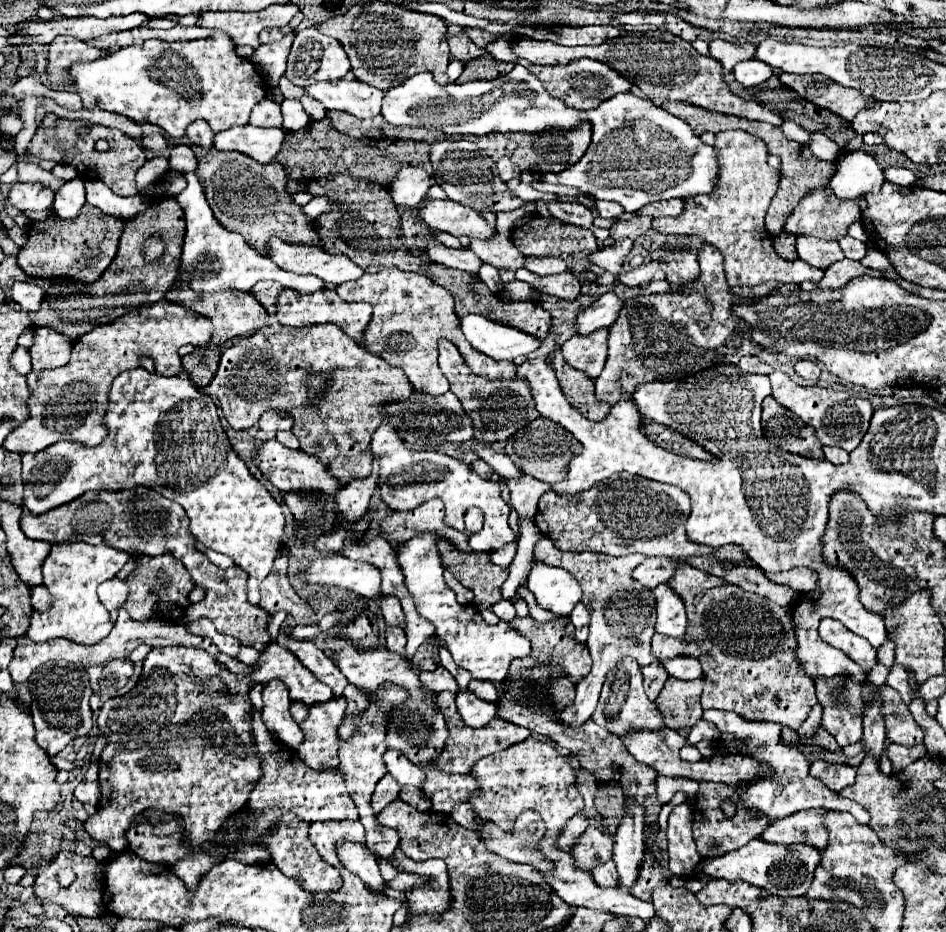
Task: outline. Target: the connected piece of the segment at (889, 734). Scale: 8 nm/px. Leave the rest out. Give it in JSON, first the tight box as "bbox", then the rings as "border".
{"bbox":[860,684,922,746],"border":[[[862,684],[862,712],[860,716],[866,714],[866,706],[872,702],[872,696],[880,694],[882,698],[882,716],[884,716],[884,726],[886,726],[886,738],[894,744],[902,746],[916,746],[922,742],[922,730],[914,722],[912,714],[908,712],[908,706],[904,700],[894,692],[890,686],[874,686],[874,684]]]}

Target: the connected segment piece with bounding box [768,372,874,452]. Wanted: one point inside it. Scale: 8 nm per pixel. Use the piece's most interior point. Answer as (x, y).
(840, 419)

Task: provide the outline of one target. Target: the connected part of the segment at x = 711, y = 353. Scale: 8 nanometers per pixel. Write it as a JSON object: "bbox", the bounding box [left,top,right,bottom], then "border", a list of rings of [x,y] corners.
{"bbox":[596,244,762,406],"border":[[[704,244],[704,248],[698,254],[700,262],[700,278],[692,284],[686,284],[686,292],[670,290],[670,294],[650,294],[650,296],[636,296],[626,302],[616,322],[610,326],[610,338],[608,338],[608,360],[602,370],[602,374],[596,380],[596,396],[600,402],[608,402],[614,406],[622,400],[622,396],[630,396],[636,384],[640,382],[654,382],[654,380],[678,380],[686,378],[690,374],[696,374],[700,370],[718,366],[718,364],[738,364],[742,356],[758,354],[762,348],[758,348],[748,334],[748,328],[742,320],[738,320],[732,312],[732,306],[736,302],[750,304],[752,298],[738,298],[730,294],[730,286],[724,278],[722,268],[722,254],[714,250],[714,246]]]}

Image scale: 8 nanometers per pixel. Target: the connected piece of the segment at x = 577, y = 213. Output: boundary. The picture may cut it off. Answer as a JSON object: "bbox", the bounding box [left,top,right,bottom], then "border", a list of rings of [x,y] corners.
{"bbox":[546,202,608,238],"border":[[[546,202],[546,206],[548,206],[548,212],[550,212],[554,218],[558,218],[558,220],[562,220],[562,222],[566,222],[566,224],[590,228],[594,234],[604,234],[604,238],[608,238],[608,230],[596,228],[596,226],[592,224],[594,216],[592,216],[592,210],[590,210],[590,208],[586,208],[586,206],[578,204],[578,202],[572,202],[572,204],[568,204],[568,202],[566,202],[566,204],[564,204],[564,202]]]}

